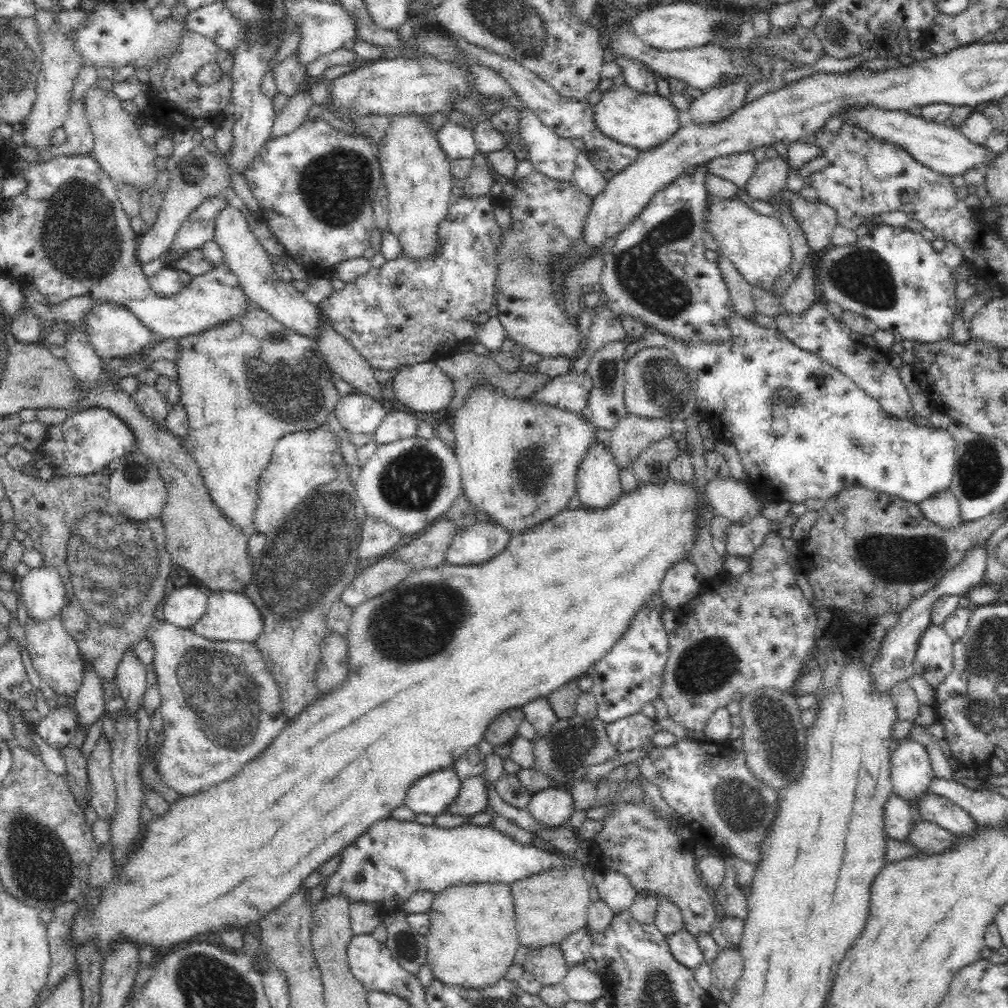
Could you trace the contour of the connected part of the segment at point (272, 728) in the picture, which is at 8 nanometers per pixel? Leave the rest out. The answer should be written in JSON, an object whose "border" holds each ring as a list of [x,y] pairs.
{"border":[[[152,621],[148,627],[147,638],[153,644],[154,658],[153,665],[157,676],[159,693],[161,694],[160,712],[163,716],[163,732],[165,739],[162,741],[157,756],[157,771],[161,779],[175,790],[179,795],[190,796],[194,793],[206,790],[208,787],[226,782],[232,778],[239,770],[242,770],[249,762],[255,761],[264,750],[272,744],[272,741],[280,734],[287,725],[287,720],[282,715],[282,705],[280,705],[280,687],[274,681],[272,673],[268,671],[266,662],[260,657],[260,651],[254,643],[236,641],[211,641],[194,633],[192,629],[180,628],[166,621]]]}

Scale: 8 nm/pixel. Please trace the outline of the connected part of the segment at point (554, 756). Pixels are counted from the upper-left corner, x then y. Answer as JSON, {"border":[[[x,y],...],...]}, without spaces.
{"border":[[[574,716],[558,719],[550,732],[541,738],[538,734],[532,738],[532,764],[531,768],[541,772],[550,779],[550,786],[571,790],[576,781],[588,779],[588,770],[597,764],[608,760],[616,760],[619,752],[612,746],[605,729],[606,723],[597,716],[591,719]]]}

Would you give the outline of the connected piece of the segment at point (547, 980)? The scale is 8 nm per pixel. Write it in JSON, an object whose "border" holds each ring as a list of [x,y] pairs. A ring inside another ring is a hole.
{"border":[[[558,945],[530,949],[523,968],[529,970],[542,986],[562,984],[569,969]]]}

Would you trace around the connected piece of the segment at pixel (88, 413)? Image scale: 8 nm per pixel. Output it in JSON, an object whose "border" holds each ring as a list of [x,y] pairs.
{"border":[[[89,408],[71,411],[64,422],[48,425],[46,438],[32,452],[32,462],[20,472],[31,478],[40,478],[39,471],[45,467],[53,469],[54,476],[78,478],[99,473],[109,466],[114,458],[123,458],[134,449],[134,435],[130,427],[106,408]]]}

